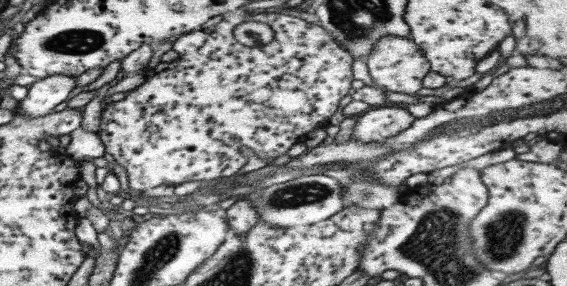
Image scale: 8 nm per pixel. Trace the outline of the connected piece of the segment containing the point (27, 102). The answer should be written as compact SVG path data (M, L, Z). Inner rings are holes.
M50 75L28 86L27 95L21 100L20 108L31 118L53 112L77 86L77 77L72 75Z

